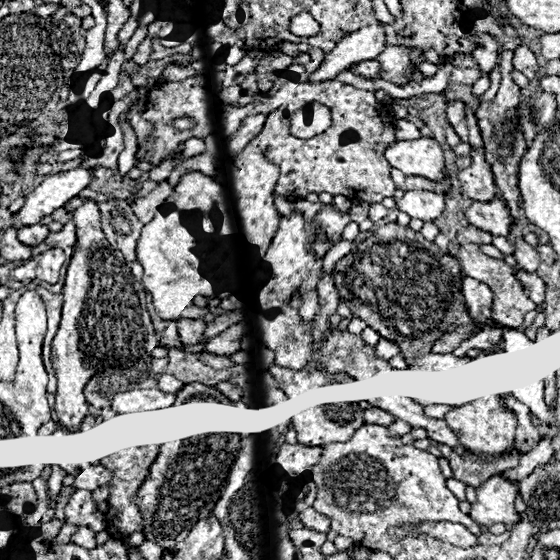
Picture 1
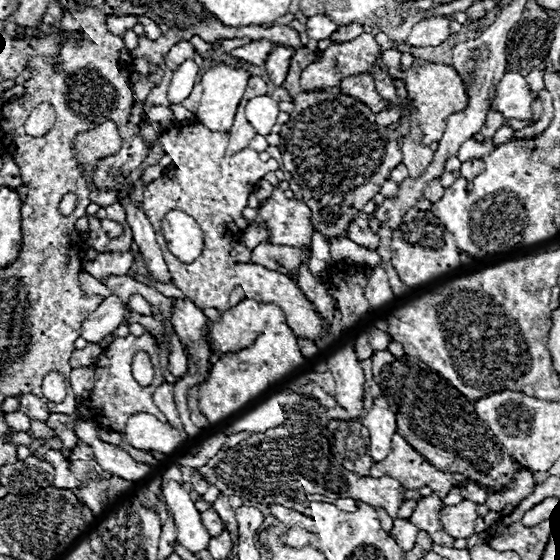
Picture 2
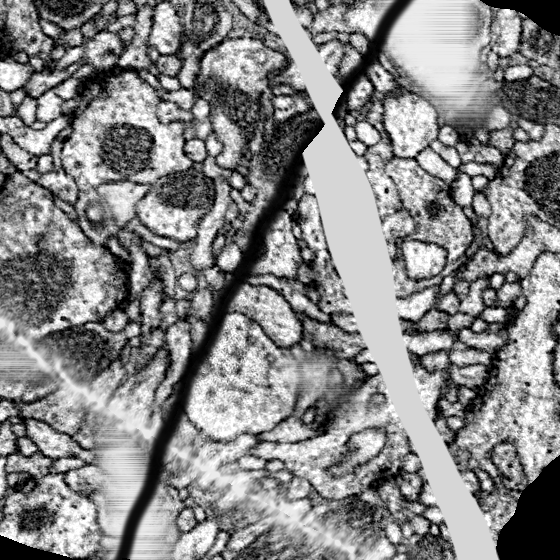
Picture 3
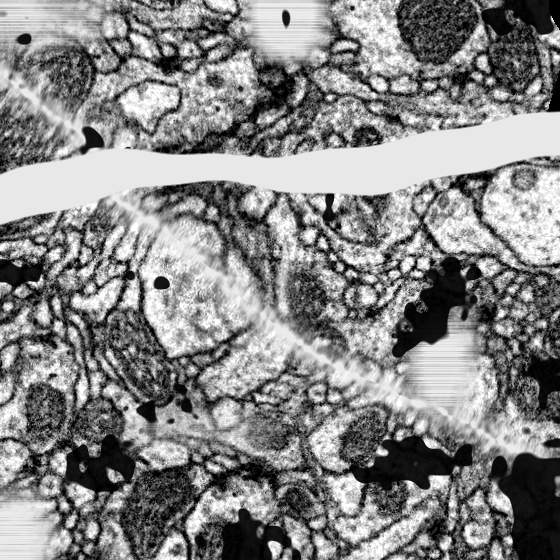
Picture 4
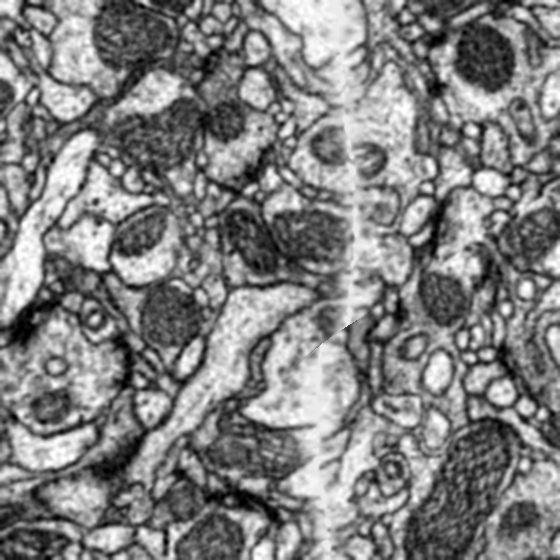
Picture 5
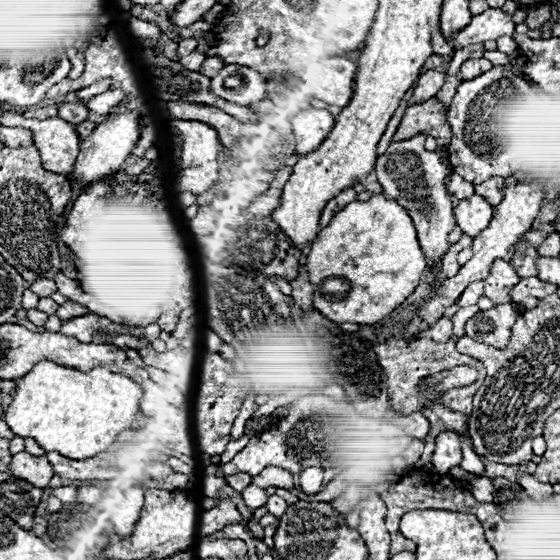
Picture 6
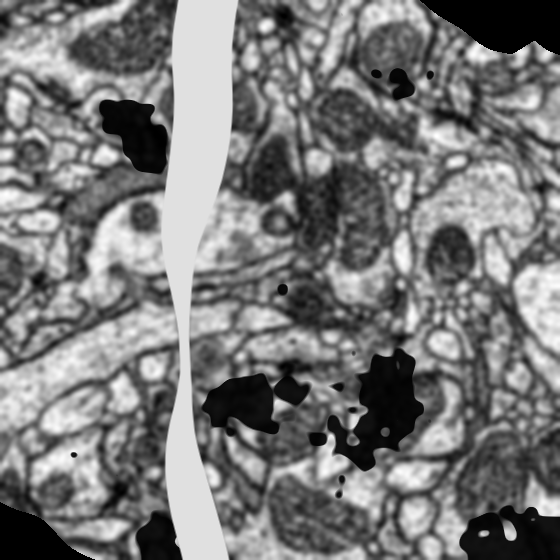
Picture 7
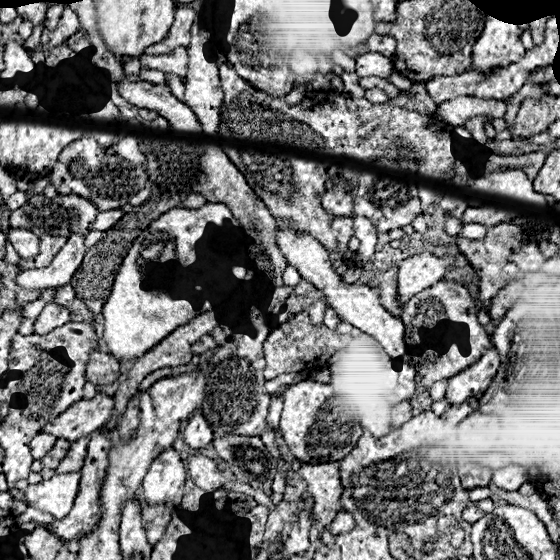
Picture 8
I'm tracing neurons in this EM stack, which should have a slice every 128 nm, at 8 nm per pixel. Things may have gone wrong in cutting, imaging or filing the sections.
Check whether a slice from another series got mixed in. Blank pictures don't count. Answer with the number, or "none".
none

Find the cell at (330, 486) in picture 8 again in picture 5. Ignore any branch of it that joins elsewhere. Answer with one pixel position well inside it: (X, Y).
(166, 316)

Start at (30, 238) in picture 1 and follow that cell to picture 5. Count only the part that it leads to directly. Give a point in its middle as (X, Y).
(361, 549)

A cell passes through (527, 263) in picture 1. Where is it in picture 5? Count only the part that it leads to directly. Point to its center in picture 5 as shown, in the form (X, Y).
(221, 12)

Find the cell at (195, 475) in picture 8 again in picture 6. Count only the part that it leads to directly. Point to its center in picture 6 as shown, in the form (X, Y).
(331, 84)

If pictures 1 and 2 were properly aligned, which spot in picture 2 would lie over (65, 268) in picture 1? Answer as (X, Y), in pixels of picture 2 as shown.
(246, 496)

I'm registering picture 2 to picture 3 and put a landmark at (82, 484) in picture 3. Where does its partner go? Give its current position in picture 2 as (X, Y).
(347, 519)

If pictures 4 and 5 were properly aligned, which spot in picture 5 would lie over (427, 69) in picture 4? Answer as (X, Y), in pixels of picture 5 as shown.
(439, 80)

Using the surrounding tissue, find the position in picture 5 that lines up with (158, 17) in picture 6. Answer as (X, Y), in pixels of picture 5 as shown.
(4, 290)

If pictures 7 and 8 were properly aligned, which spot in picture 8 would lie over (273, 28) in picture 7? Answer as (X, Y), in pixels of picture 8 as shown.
(136, 83)

